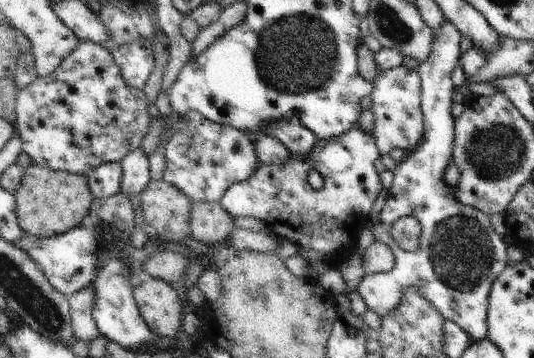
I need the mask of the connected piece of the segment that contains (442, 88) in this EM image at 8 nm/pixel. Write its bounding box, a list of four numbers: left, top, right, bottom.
[357,20,507,342]

